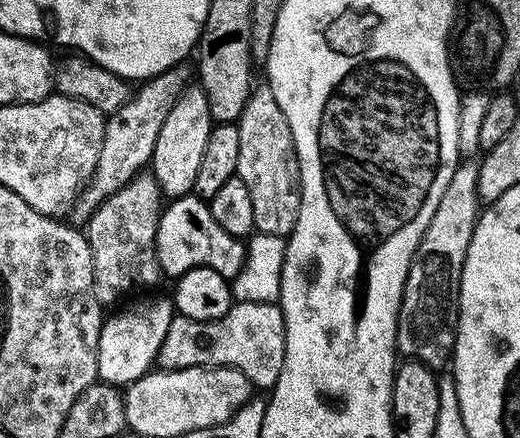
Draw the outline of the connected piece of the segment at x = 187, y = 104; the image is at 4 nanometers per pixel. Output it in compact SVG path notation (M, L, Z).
M198 84L185 86L170 108L170 116L166 116L162 123L162 132L158 132L150 163L150 173L165 199L181 198L195 191L198 168L202 165L202 152L213 125L204 90Z

